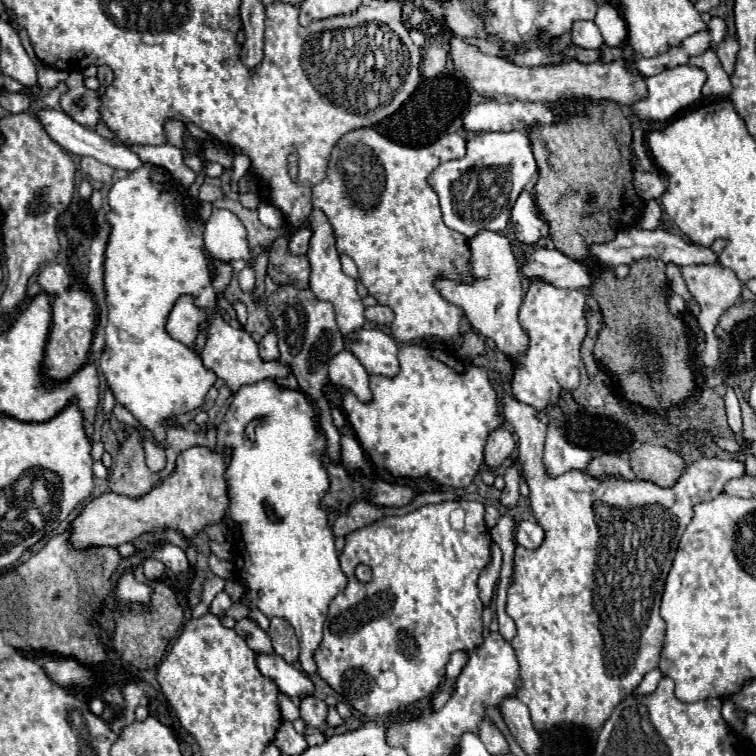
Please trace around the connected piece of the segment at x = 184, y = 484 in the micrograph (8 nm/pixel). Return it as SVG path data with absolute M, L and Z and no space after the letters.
M206 445L190 447L186 451L180 451L174 471L142 497L132 499L118 493L104 493L92 499L72 521L70 543L74 545L74 549L100 545L118 547L126 541L134 541L144 533L156 533L166 529L174 529L188 541L194 539L204 527L216 525L224 517L228 517L230 497L226 469L230 463L230 455L232 449L228 447L222 451L214 451Z

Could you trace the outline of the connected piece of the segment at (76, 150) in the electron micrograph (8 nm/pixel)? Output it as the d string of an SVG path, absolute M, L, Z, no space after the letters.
M44 109L40 111L40 119L42 119L42 125L46 127L46 133L58 145L62 145L66 151L74 155L80 155L80 157L90 155L110 167L124 169L124 171L134 171L142 165L138 155L132 153L128 147L112 145L110 141L100 137L96 131L84 129L84 125L72 121L72 117L68 117L62 111Z

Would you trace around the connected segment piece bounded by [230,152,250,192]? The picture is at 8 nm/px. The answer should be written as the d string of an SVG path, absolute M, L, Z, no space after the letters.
M236 152L234 154L234 160L232 165L232 180L231 189L234 192L238 191L238 181L248 172L250 168L249 158L241 152Z

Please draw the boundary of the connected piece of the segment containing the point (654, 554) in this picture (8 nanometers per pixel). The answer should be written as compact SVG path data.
M506 395L502 405L506 421L518 435L518 459L522 461L524 477L530 487L532 511L546 531L546 539L538 549L530 551L516 547L514 553L514 575L508 587L506 613L518 627L512 639L512 649L520 665L520 687L516 697L528 705L536 731L566 725L594 733L610 717L612 709L640 685L640 677L660 663L666 629L660 617L660 597L680 537L692 519L692 507L718 497L724 485L744 477L746 469L744 463L736 459L702 457L692 463L670 489L640 479L624 481L620 477L608 477L598 481L582 471L568 471L550 479L542 463L546 423L536 417L530 405L516 401L512 395Z

